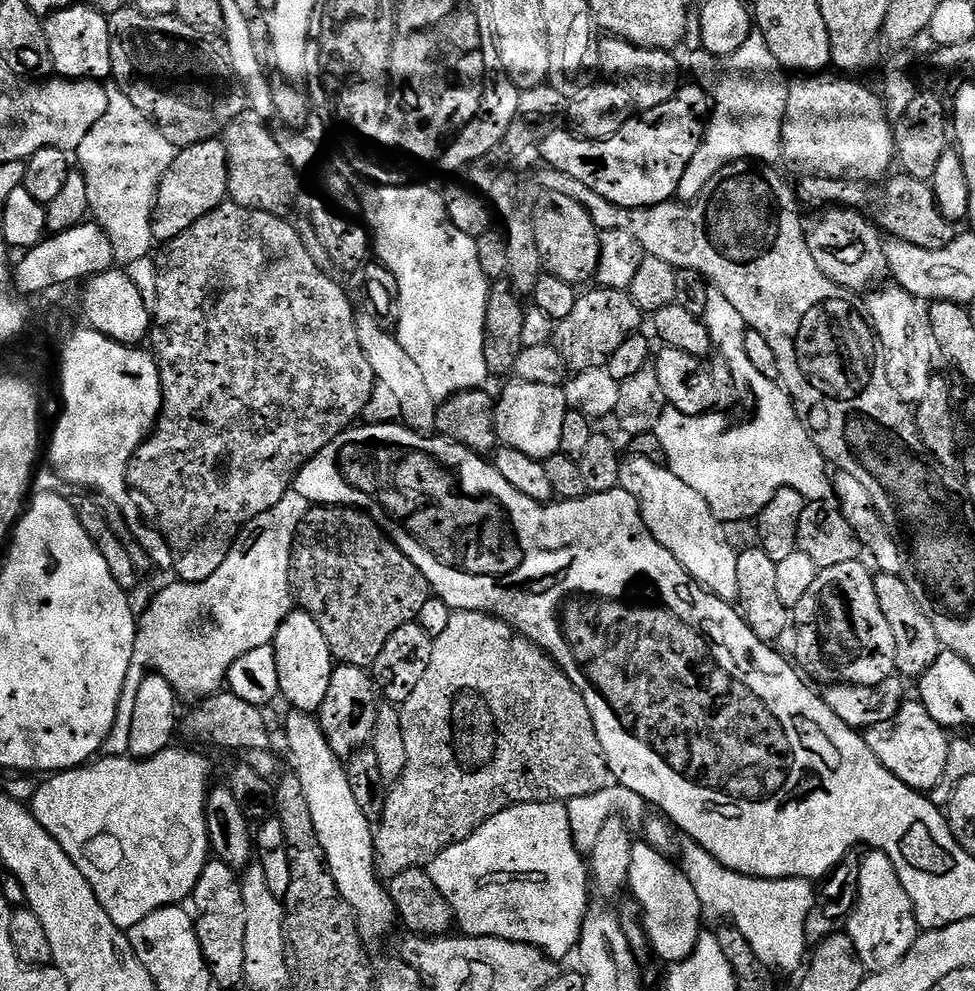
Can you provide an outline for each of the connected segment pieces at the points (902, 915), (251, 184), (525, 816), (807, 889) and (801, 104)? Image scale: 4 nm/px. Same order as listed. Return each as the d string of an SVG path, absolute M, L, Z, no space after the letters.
M872 850L867 854L869 856L865 860L859 861L858 898L856 909L848 920L846 934L854 942L854 950L858 950L865 973L871 974L898 966L898 962L906 958L910 946L914 946L922 929L916 922L910 894L906 894L898 878L898 870L894 870L894 862L890 862L884 852Z
M246 110L224 129L222 141L228 155L228 193L231 203L287 217L296 204L302 180L275 141L269 121Z
M563 803L515 804L513 808L502 810L498 814L494 814L494 818L490 818L482 826L478 826L478 830L474 830L474 834L470 834L470 838L442 849L432 859L432 863L428 865L426 871L430 879L434 882L434 886L438 886L442 898L446 898L446 902L452 911L452 919L455 927L463 935L493 936L499 940L512 940L516 944L529 944L545 952L553 962L561 962L560 960L566 959L571 952L573 955L577 951L580 943L580 931L584 925L584 916L588 913L590 907L590 901L588 901L588 896L590 897L590 873L585 857L577 850L572 841L570 822L568 821L568 809Z
M685 841L682 848L680 867L690 878L694 892L698 896L701 913L705 919L722 920L731 916L731 923L750 943L759 960L773 970L796 970L805 963L808 945L805 942L805 922L807 914L813 909L816 888L804 879L754 879L722 866L706 850L692 841Z
M804 74L789 83L788 113L783 128L783 159L785 161L789 160L789 162L800 171L800 174L804 176L829 176L835 180L863 180L865 182L883 181L885 177L893 171L894 161L896 160L896 137L894 135L893 125L888 125L888 123L890 123L890 117L884 107L883 99L881 99L877 93L875 96L866 85L855 84L855 82L852 81L855 79L840 78L844 80L835 80L834 77L828 75L829 74Z

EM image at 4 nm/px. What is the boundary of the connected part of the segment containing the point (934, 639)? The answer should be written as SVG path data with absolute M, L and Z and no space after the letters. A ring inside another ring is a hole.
M880 572L876 576L876 593L882 614L886 614L886 622L890 622L890 630L894 634L896 672L904 678L919 678L926 674L926 670L930 670L930 666L934 666L934 662L938 662L942 645L937 632L930 626L930 618L926 618L922 606L914 598L912 584L906 581L904 576Z

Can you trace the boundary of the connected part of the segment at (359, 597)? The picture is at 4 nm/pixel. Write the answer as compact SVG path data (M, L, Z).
M309 507L292 543L288 577L292 583L293 601L318 622L322 638L326 638L326 646L332 651L333 661L359 668L371 669L378 654L382 654L382 646L390 642L390 634L404 624L413 623L430 599L428 583L418 566L414 566L375 520L359 508Z

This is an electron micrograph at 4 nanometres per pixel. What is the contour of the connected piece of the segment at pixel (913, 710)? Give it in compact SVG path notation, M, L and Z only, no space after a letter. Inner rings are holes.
M905 702L900 705L898 714L890 718L890 722L882 722L878 726L867 729L866 739L870 750L906 786L917 792L931 793L938 782L942 782L942 774L946 774L946 758L948 757L949 733L926 710L926 706L919 702Z

